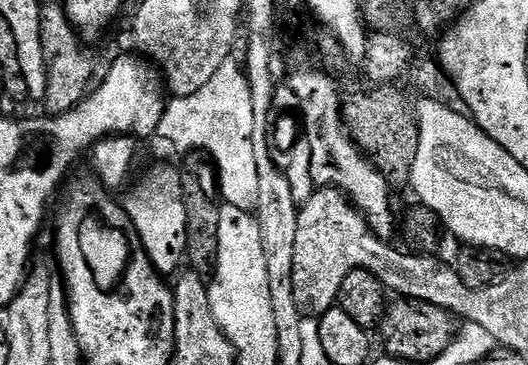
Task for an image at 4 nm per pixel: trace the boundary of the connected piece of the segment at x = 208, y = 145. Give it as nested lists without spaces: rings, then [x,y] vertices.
[[[231,59],[218,68],[216,75],[196,91],[196,95],[174,97],[162,112],[157,136],[170,145],[179,145],[185,151],[201,151],[207,154],[216,166],[220,197],[225,204],[237,209],[253,210],[256,195],[260,195],[260,175],[256,175],[256,154],[252,151],[252,127],[256,123],[252,115],[252,91],[246,78],[245,68]]]

